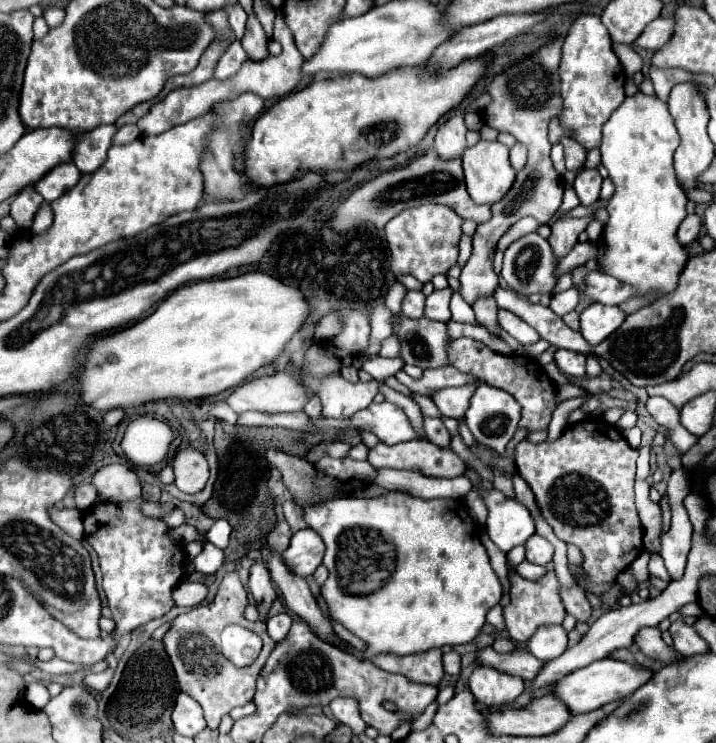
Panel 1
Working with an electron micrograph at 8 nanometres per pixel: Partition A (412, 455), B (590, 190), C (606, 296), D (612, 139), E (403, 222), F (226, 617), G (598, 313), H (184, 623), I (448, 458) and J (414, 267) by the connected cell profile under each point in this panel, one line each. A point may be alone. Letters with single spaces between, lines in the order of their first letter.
A I
B
C
D
E J
F H
G

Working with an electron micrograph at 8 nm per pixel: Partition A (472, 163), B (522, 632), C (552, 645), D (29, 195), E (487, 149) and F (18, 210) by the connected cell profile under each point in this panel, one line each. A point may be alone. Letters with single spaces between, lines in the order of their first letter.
A E
B
C
D F

